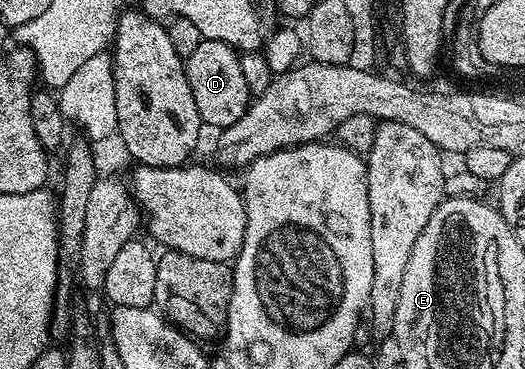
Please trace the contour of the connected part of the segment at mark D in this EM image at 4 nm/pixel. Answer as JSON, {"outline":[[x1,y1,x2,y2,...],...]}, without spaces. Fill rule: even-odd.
{"outline":[[203,39,200,45,186,60,186,76,196,100,196,109,207,128,221,129,236,125,240,117,250,107,252,96,248,84,244,82,244,73,240,70,240,54,224,41]]}

